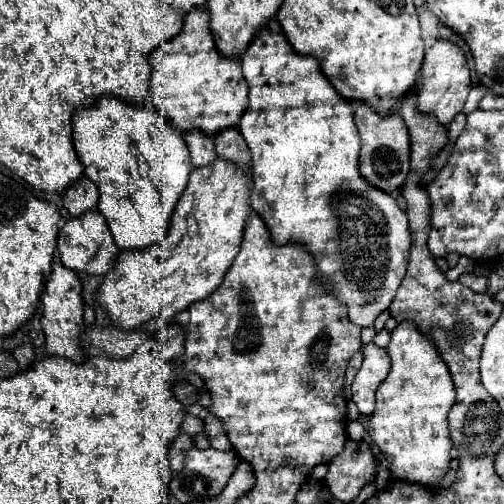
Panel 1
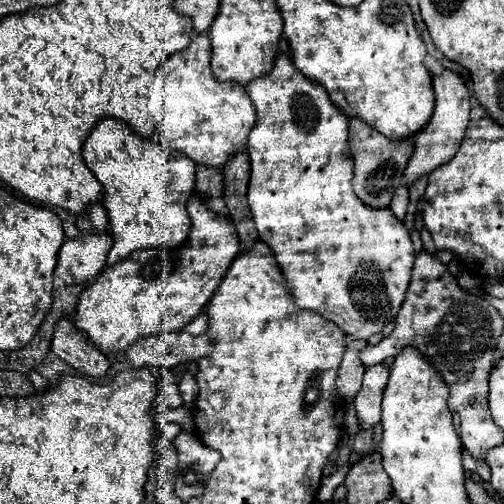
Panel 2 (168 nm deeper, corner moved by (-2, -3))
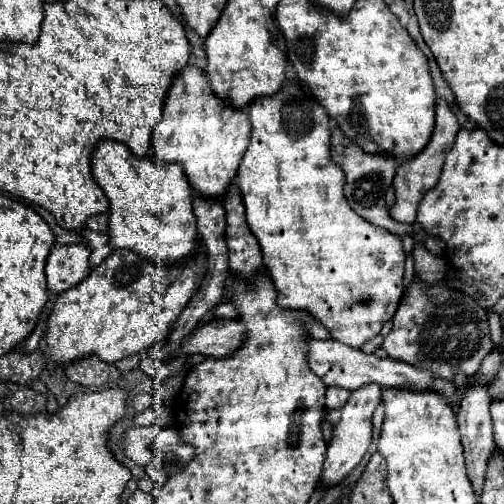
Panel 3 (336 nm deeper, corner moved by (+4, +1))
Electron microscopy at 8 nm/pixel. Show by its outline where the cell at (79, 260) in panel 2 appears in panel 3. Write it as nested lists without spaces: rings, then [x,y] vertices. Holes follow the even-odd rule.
[[[54,245],[46,263],[48,291],[62,293],[78,285],[90,275],[90,247],[86,245]]]

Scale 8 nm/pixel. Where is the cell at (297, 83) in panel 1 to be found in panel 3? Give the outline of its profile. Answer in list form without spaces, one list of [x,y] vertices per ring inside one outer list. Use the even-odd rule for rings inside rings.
[[[284,81],[282,89],[278,93],[254,99],[248,107],[248,113],[250,113],[250,121],[252,121],[252,139],[250,139],[250,145],[248,145],[244,157],[242,157],[236,181],[238,181],[238,189],[242,193],[242,201],[246,207],[246,219],[248,219],[250,231],[256,235],[256,239],[260,243],[264,267],[268,269],[268,275],[272,277],[274,287],[276,287],[276,293],[278,293],[276,301],[284,309],[310,311],[322,325],[326,325],[332,339],[342,341],[350,347],[362,347],[362,343],[366,343],[368,339],[378,335],[382,325],[392,319],[392,315],[400,303],[400,297],[404,293],[402,279],[404,279],[404,257],[406,255],[402,249],[402,239],[398,235],[390,233],[388,229],[382,229],[378,225],[368,223],[366,219],[360,219],[360,215],[356,211],[350,211],[350,205],[346,203],[346,197],[344,197],[344,183],[346,183],[344,171],[330,157],[330,117],[322,109],[322,105],[318,105],[318,101],[310,95],[310,91],[306,91],[306,87],[300,87],[294,81]]]

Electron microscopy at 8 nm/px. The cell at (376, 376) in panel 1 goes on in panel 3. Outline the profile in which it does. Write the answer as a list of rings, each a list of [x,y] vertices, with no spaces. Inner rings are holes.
[[[376,383],[362,385],[362,387],[352,391],[350,399],[342,407],[342,417],[340,417],[338,425],[334,427],[334,435],[332,435],[332,441],[328,445],[328,453],[326,453],[326,463],[322,467],[322,479],[328,485],[340,483],[360,463],[360,459],[368,451],[370,441],[372,441],[372,413],[376,411],[376,407],[382,401],[380,393],[382,393],[382,387]]]

